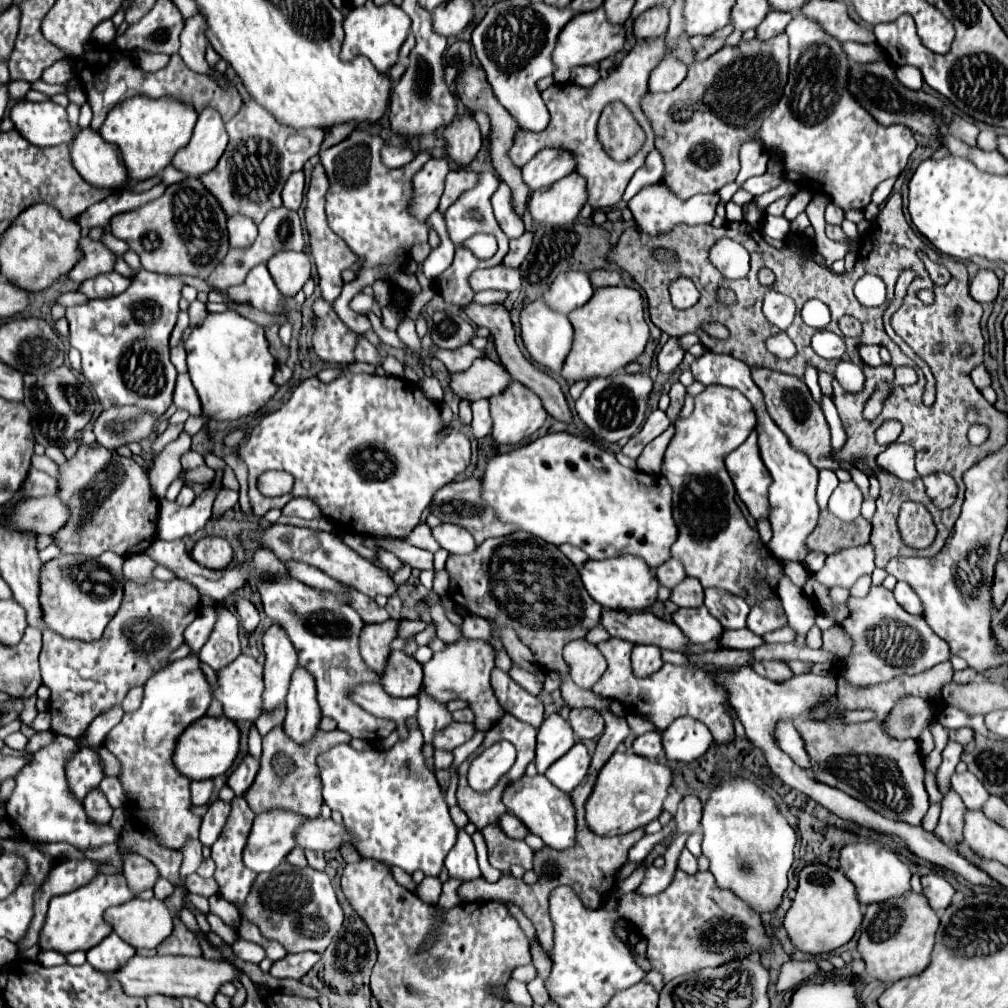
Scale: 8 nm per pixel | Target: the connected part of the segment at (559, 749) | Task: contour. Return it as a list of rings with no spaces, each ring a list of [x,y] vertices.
[[[549,714],[537,732],[537,756],[535,756],[537,772],[545,774],[545,770],[557,758],[569,752],[573,744],[575,736],[573,730],[569,728],[569,722],[563,720],[559,714]]]

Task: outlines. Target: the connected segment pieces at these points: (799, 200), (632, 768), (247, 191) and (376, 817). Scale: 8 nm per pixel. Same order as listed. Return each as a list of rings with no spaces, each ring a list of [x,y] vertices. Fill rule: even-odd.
[[[799,190],[799,192],[793,196],[793,200],[787,204],[783,216],[791,222],[797,214],[801,214],[801,212],[807,208],[807,202],[809,202],[809,200],[811,200],[811,198],[809,198],[809,192],[807,192],[807,190]]]
[[[615,752],[597,776],[597,784],[593,786],[593,792],[587,800],[585,820],[589,828],[601,836],[621,836],[639,826],[647,826],[651,820],[659,818],[669,786],[669,766],[663,766],[657,760],[647,760],[637,754]]]
[[[251,98],[243,104],[239,114],[225,124],[225,130],[229,134],[225,154],[219,164],[199,180],[217,198],[221,208],[225,208],[227,218],[241,212],[255,220],[255,224],[259,224],[269,210],[281,206],[281,190],[285,180],[295,170],[301,170],[303,164],[319,152],[325,138],[325,132],[319,128],[295,130],[279,124]]]
[[[409,728],[409,738],[387,752],[357,752],[349,744],[339,744],[321,754],[317,764],[323,780],[323,798],[329,808],[343,814],[343,824],[357,838],[355,846],[363,858],[399,866],[409,874],[423,870],[425,876],[439,876],[443,860],[455,844],[457,826],[449,816],[435,774],[427,772],[421,746],[421,732]]]

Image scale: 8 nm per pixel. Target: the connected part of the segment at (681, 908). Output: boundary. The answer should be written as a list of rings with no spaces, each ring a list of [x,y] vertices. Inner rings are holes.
[[[677,870],[671,884],[655,896],[643,898],[629,892],[621,896],[619,912],[639,936],[649,940],[647,954],[651,966],[663,974],[665,982],[707,966],[721,966],[735,958],[759,958],[769,948],[761,916],[733,892],[719,888],[709,870],[693,876]]]

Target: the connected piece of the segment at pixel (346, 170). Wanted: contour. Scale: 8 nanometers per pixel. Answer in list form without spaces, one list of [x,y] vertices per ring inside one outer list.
[[[355,130],[343,142],[331,146],[329,150],[321,150],[319,156],[321,156],[321,164],[329,178],[329,192],[325,196],[325,214],[327,214],[329,228],[347,242],[347,246],[359,256],[359,260],[363,260],[361,270],[379,268],[387,276],[391,276],[393,272],[403,270],[405,262],[409,260],[409,250],[415,244],[425,242],[429,236],[429,224],[413,218],[409,206],[413,198],[413,188],[411,188],[413,176],[431,157],[426,151],[421,151],[413,161],[405,166],[405,172],[391,172],[389,168],[381,164],[381,156],[379,156],[381,148],[383,148],[383,140],[379,136],[373,136],[363,130]]]

